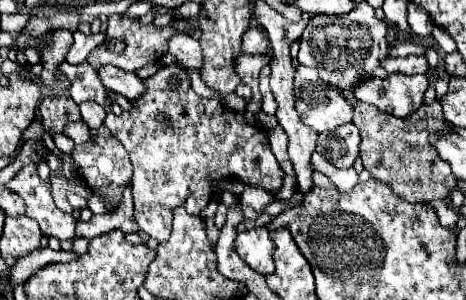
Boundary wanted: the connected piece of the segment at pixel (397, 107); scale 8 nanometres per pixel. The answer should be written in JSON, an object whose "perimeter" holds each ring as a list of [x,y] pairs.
{"perimeter":[[[388,73],[384,79],[370,77],[358,83],[354,87],[354,97],[358,101],[378,107],[380,111],[404,119],[424,103],[426,89],[428,89],[426,75]]]}

